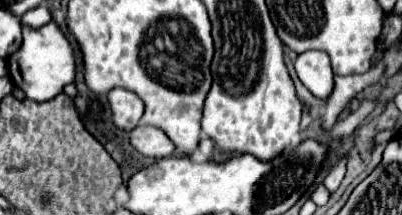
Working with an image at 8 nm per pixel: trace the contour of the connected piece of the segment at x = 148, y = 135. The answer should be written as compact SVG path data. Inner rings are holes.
M139 124L135 130L129 132L129 142L139 154L147 158L167 158L175 152L171 140L159 128L143 124Z

